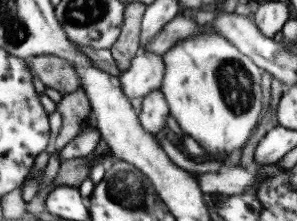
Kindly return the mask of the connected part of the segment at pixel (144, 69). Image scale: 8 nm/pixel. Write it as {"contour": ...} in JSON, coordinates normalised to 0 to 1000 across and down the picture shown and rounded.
{"contour":[[[485,231],[461,240],[441,294],[404,335],[401,367],[428,443],[488,443],[545,380],[552,276],[545,249]]]}

